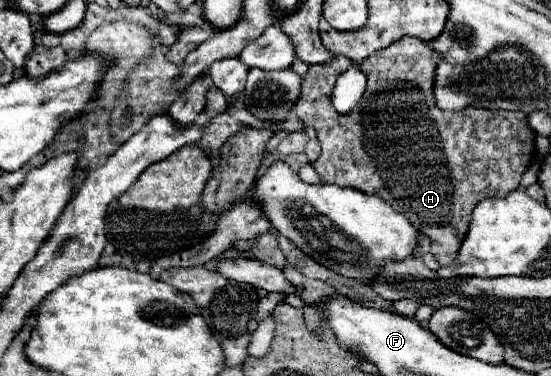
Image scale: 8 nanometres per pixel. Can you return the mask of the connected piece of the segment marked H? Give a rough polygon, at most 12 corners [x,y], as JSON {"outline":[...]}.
{"outline":[[439,54],[333,56],[295,106],[317,174],[379,194],[449,266],[535,158],[523,112],[435,106]]}

